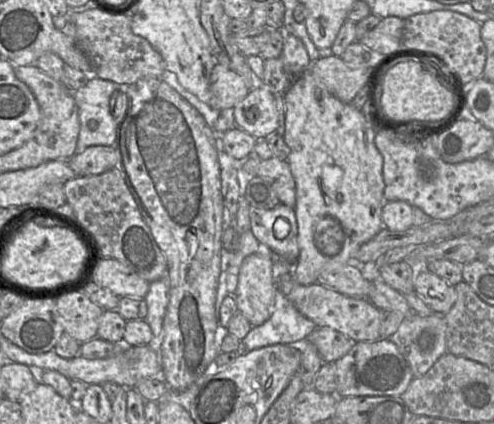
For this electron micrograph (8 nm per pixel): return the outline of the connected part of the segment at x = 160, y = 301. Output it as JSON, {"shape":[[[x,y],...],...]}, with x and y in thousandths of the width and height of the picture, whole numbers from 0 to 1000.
{"shape":[[[338,649],[304,670],[291,708],[300,726],[294,757],[302,764],[312,795],[322,802],[342,712],[342,663]]]}

